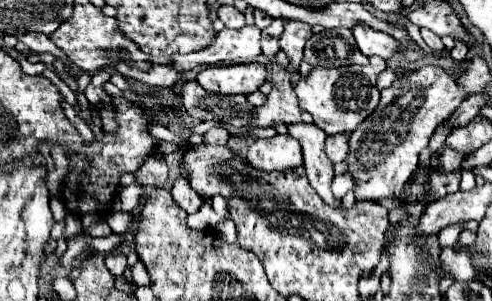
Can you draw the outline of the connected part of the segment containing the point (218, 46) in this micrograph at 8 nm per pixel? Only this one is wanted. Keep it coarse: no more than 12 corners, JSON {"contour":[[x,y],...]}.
{"contour":[[224,28],[206,50],[174,56],[190,70],[202,64],[252,62],[262,54],[260,28]]}

